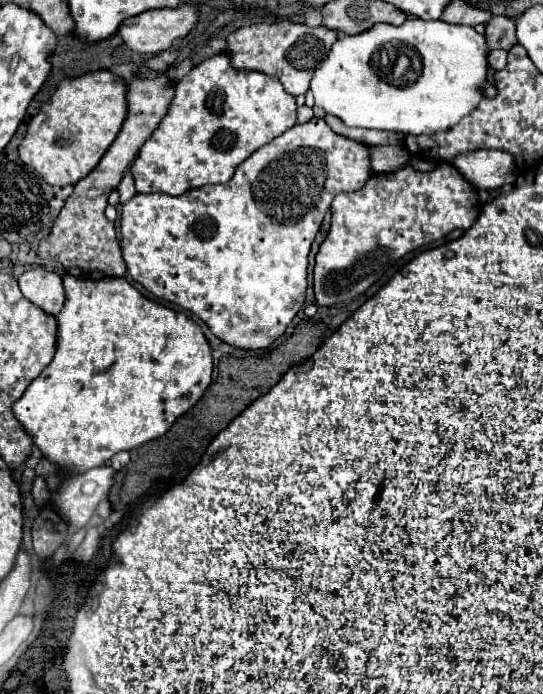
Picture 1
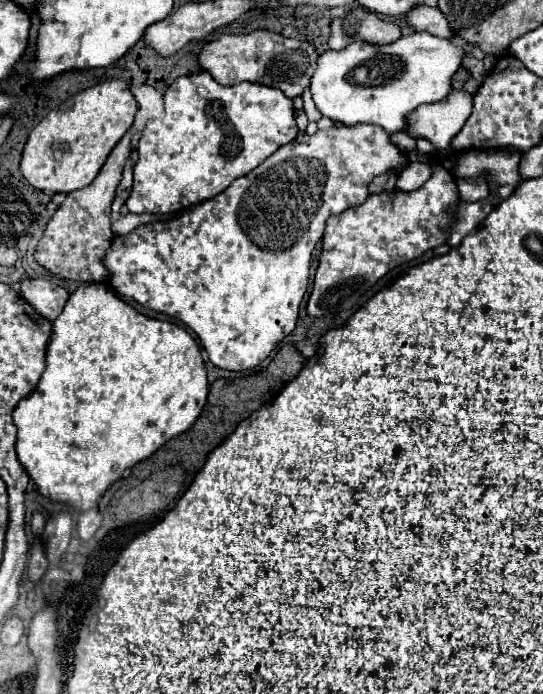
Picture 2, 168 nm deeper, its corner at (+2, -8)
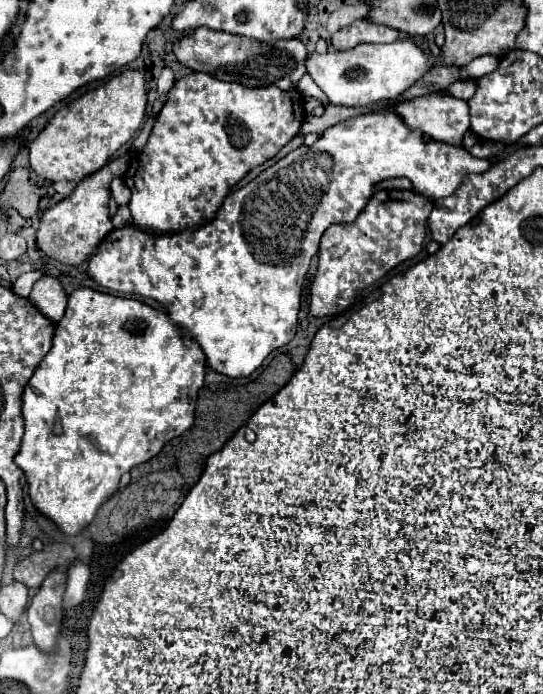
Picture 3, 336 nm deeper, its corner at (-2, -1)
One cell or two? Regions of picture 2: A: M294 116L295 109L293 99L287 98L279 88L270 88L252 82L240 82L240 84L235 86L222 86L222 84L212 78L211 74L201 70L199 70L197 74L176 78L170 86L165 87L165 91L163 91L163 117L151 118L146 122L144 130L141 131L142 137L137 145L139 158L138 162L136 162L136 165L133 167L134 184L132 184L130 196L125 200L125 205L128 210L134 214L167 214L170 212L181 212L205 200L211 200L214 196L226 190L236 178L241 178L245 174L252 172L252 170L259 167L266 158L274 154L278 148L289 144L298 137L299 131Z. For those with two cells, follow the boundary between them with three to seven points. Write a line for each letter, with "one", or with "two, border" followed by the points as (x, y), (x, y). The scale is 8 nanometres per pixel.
A: one

